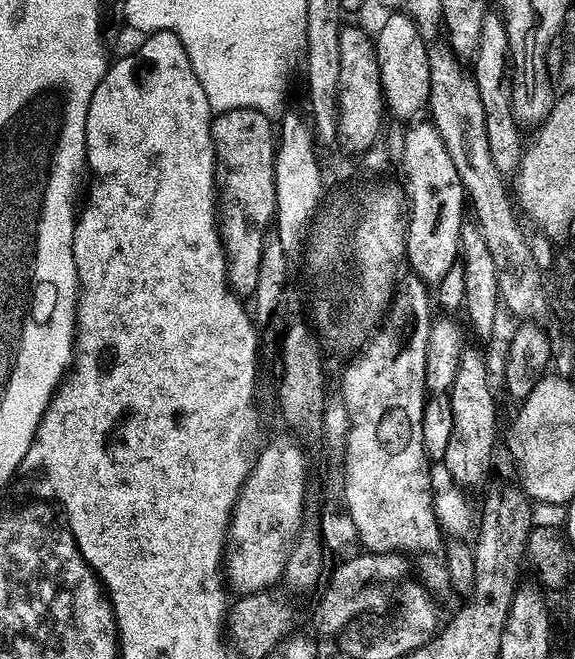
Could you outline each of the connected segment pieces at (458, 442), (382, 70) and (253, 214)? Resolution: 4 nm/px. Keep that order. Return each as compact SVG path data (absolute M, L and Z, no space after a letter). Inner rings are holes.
M465 347L460 354L458 370L454 374L452 391L446 396L453 411L453 429L447 443L442 467L460 486L480 484L492 466L492 451L496 448L496 396L488 377L488 364L476 348Z
M392 10L387 13L380 33L375 33L376 57L378 58L378 74L380 75L380 91L387 111L405 120L417 117L425 109L428 95L431 92L431 80L434 67L428 61L426 37L420 33L415 21L403 10Z
M253 108L226 110L212 117L212 141L216 151L216 179L218 181L218 210L220 239L224 242L224 255L228 258L228 283L242 298L251 297L258 286L258 266L262 263L264 246L276 219L276 191L274 190L274 162L277 137L274 135L273 117Z

